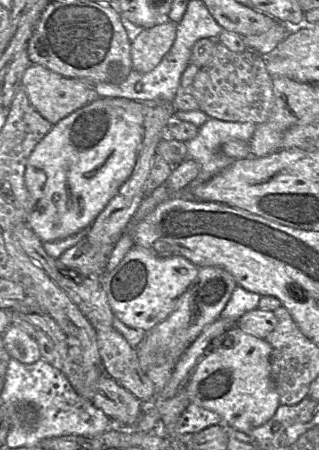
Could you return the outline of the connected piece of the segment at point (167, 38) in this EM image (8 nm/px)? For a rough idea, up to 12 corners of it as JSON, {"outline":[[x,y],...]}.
{"outline":[[169,19],[132,35],[135,71],[153,70],[170,50]]}

